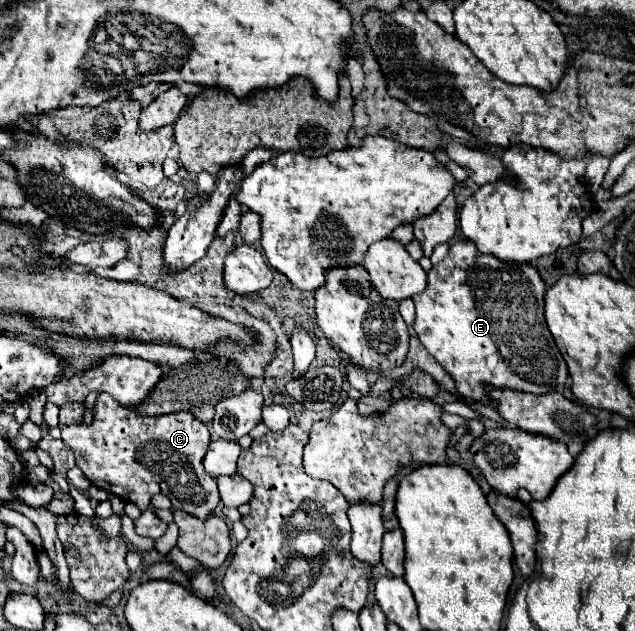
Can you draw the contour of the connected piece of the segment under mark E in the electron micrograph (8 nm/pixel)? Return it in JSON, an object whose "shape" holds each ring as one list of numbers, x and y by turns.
{"shape":[[464,239,450,245,448,257,430,269,424,293,414,297,414,331,426,351,456,381,458,395,466,401,494,407,486,387,512,389,534,395,552,391,562,393,568,383,568,367,544,319,544,293,546,285,532,265,508,265,506,261,496,261,496,257,484,257,476,253,476,245,472,245,472,241]]}

